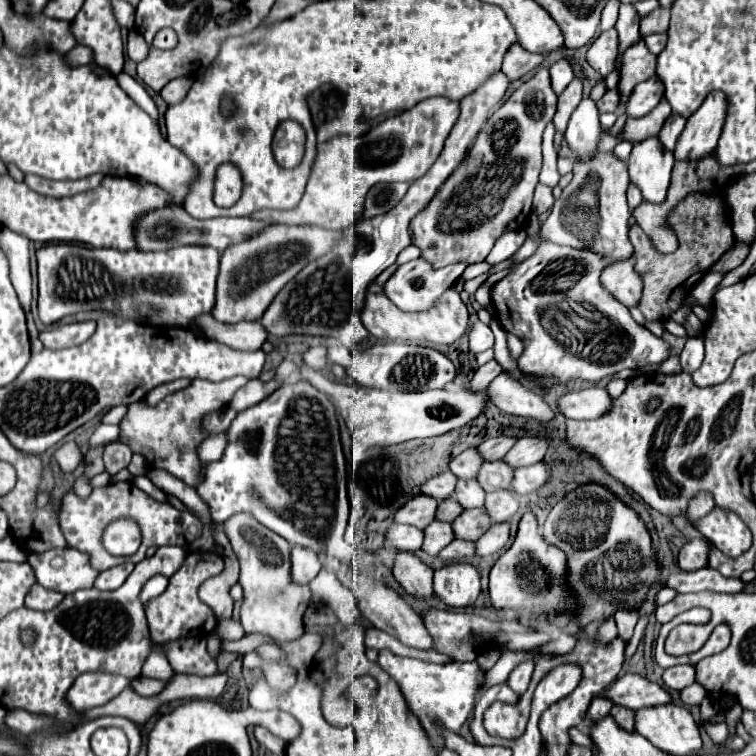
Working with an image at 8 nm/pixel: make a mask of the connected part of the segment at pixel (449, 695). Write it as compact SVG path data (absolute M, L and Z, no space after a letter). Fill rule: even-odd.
M387 649L379 651L377 663L383 671L387 671L395 679L411 713L419 719L431 745L439 753L445 747L441 731L447 729L447 731L459 733L461 725L465 723L465 719L471 715L471 711L475 707L475 699L481 691L481 671L479 671L477 663L451 661L451 663L437 665L437 663L427 663L421 659L399 657Z

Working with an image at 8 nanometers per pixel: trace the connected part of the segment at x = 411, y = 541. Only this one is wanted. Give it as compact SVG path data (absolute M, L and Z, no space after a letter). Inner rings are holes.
M389 525L385 531L385 543L395 551L419 551L423 543L423 531L409 525Z

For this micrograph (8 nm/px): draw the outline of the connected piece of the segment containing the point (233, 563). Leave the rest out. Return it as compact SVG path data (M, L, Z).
M215 531L213 537L215 537L215 543L221 545L225 551L225 571L219 573L217 577L203 581L203 585L199 587L199 599L203 603L207 603L213 609L213 613L217 615L217 621L221 621L221 619L231 617L231 613L233 613L233 599L229 595L229 589L239 579L239 561L223 531Z

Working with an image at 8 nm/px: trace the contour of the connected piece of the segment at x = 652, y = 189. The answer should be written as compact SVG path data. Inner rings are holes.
M647 137L633 145L629 157L629 177L641 189L643 199L651 203L665 201L667 187L671 181L673 151L663 151L659 137Z

